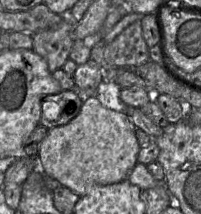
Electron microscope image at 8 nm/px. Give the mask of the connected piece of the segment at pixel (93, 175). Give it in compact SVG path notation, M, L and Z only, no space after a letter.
M94 96L83 102L79 114L68 124L48 130L39 152L38 164L43 173L56 179L77 195L86 195L94 186L109 185L126 180L136 165L140 145L136 137L136 126L124 112L107 108Z

